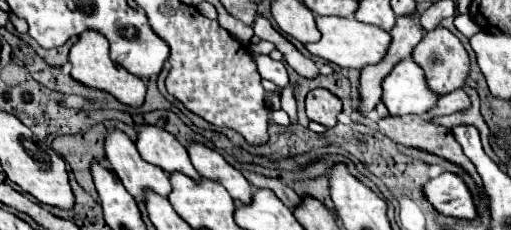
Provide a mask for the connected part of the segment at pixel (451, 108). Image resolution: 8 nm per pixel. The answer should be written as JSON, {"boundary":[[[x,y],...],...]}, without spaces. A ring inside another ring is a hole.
{"boundary":[[[457,89],[449,95],[443,95],[439,97],[437,105],[425,115],[427,119],[435,119],[435,117],[443,117],[443,115],[449,115],[449,113],[455,113],[455,111],[463,111],[463,109],[469,109],[471,105],[471,99],[469,95],[463,91],[463,89]]]}

